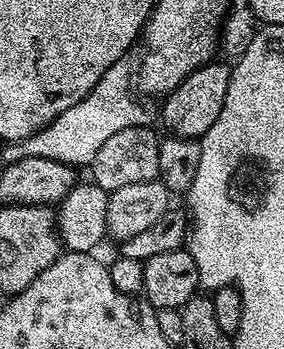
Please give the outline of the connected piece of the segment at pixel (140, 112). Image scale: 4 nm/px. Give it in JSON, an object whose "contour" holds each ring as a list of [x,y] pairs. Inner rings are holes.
{"contour":[[[128,59],[115,62],[103,78],[75,106],[63,110],[50,122],[49,126],[37,133],[35,137],[36,155],[43,158],[55,158],[55,162],[72,164],[74,166],[92,165],[95,154],[99,154],[99,146],[107,142],[119,130],[127,130],[127,126],[143,126],[144,124],[152,125],[155,120],[155,108],[152,108],[135,91],[135,68],[129,65]],[[133,88],[134,92],[133,93]],[[141,100],[142,101],[141,101]]]}

